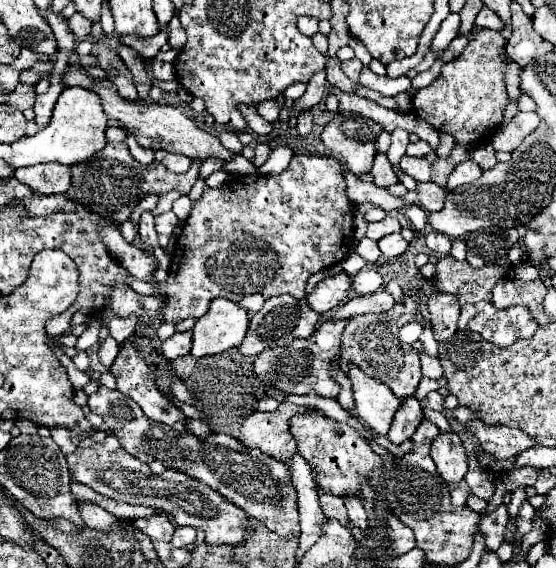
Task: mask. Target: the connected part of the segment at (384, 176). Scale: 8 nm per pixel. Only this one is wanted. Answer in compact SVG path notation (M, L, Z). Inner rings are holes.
M376 153L374 167L372 167L370 173L374 175L374 183L378 187L390 187L390 185L398 183L398 177L392 171L392 165L390 165L390 161L388 161L388 157L384 153Z

